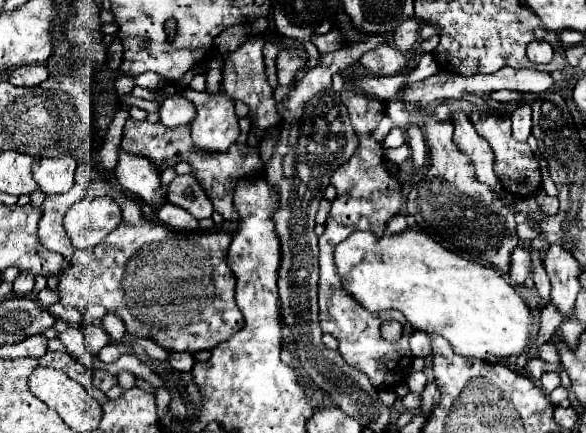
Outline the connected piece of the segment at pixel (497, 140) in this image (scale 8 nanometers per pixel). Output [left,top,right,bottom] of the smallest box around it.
[469,112,541,196]

